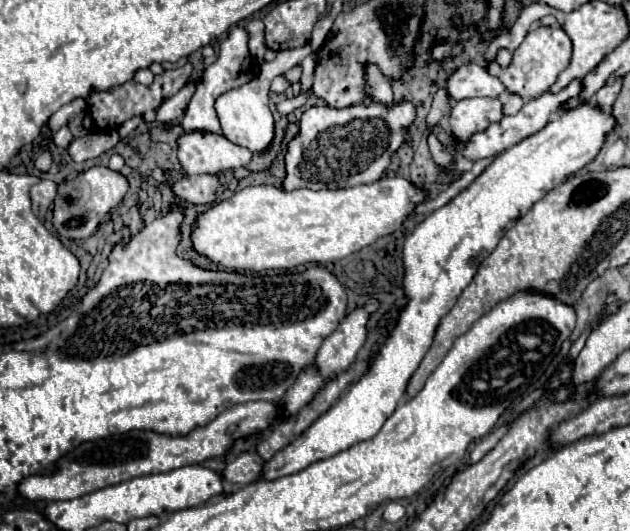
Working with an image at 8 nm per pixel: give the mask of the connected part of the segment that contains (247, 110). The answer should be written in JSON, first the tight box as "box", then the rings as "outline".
{"box":[215,44,313,152],"outline":[[[309,44],[301,46],[301,48],[293,48],[293,50],[283,50],[277,52],[277,58],[273,62],[261,62],[257,66],[257,74],[253,80],[249,80],[245,86],[239,86],[237,90],[229,90],[225,94],[221,94],[221,98],[217,98],[215,102],[215,110],[217,110],[217,118],[223,130],[223,136],[229,138],[231,142],[249,148],[251,152],[261,152],[269,146],[269,142],[273,140],[273,114],[269,110],[269,86],[271,80],[279,74],[285,74],[289,68],[297,66],[303,62],[305,56],[309,56],[313,50]]]}

